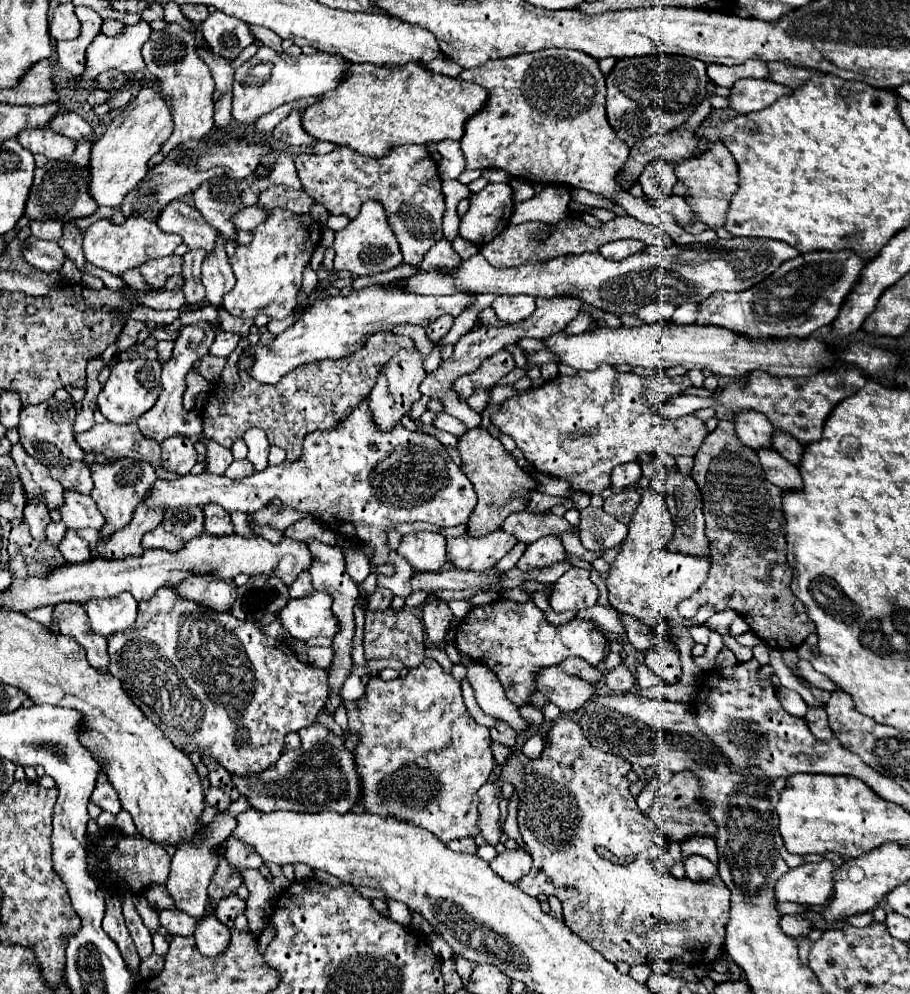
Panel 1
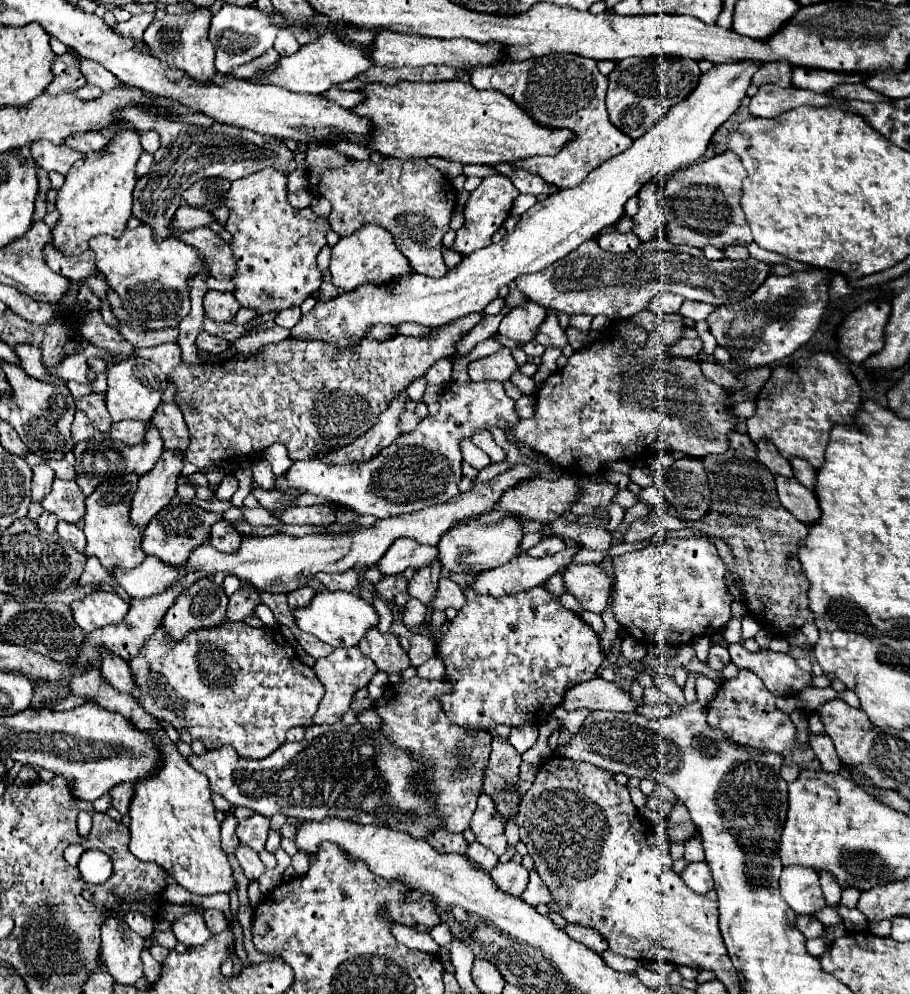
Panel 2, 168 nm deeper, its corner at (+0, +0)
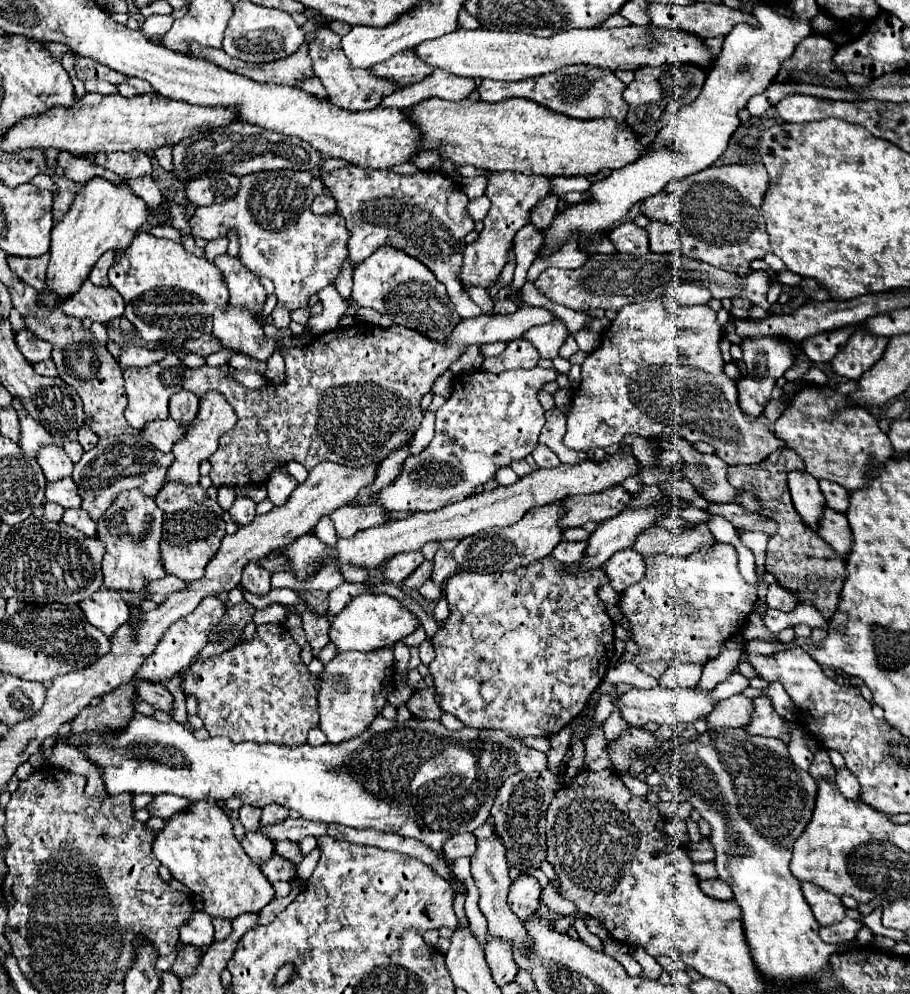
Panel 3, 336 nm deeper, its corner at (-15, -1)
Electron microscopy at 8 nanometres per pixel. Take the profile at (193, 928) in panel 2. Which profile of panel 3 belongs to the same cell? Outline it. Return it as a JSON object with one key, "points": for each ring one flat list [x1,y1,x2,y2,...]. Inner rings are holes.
{"points":[[193,912,191,918,179,926,179,940,191,946,209,946,213,942,213,924,205,912]]}

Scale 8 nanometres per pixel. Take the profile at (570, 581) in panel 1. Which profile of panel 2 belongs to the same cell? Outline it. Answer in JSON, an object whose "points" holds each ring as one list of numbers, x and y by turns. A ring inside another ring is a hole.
{"points":[[570,565,564,571,564,589,572,593,584,609,602,613,610,593,610,579,600,565]]}

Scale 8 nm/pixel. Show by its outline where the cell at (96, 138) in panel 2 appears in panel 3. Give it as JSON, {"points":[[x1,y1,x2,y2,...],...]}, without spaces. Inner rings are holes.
{"points":[[99,152,95,156,95,164,121,178,141,178,153,174,151,158,145,152]]}

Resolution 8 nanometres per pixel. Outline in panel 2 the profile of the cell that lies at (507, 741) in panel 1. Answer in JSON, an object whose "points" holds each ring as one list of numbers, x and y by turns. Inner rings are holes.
{"points":[[504,737,492,739,492,753,488,767,484,771,482,791,494,799,502,819,514,817,520,805,520,797,514,791,520,763,522,763,520,755,508,739]]}

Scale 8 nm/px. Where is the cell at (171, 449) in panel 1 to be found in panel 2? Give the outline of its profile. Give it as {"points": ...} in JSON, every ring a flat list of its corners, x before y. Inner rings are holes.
{"points":[[160,403,160,407,154,413,154,425,160,429,160,435,164,439,164,449,184,457,190,443,190,433,182,411,172,403]]}

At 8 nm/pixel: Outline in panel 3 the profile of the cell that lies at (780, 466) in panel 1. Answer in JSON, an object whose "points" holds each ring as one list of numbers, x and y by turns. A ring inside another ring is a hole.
{"points":[[825,508,823,512,823,520,819,524,819,536,823,540,827,540,827,544,839,552,839,558,847,560,849,552,851,552,851,544,853,544,853,536,851,536,851,528,849,522,843,514]]}

